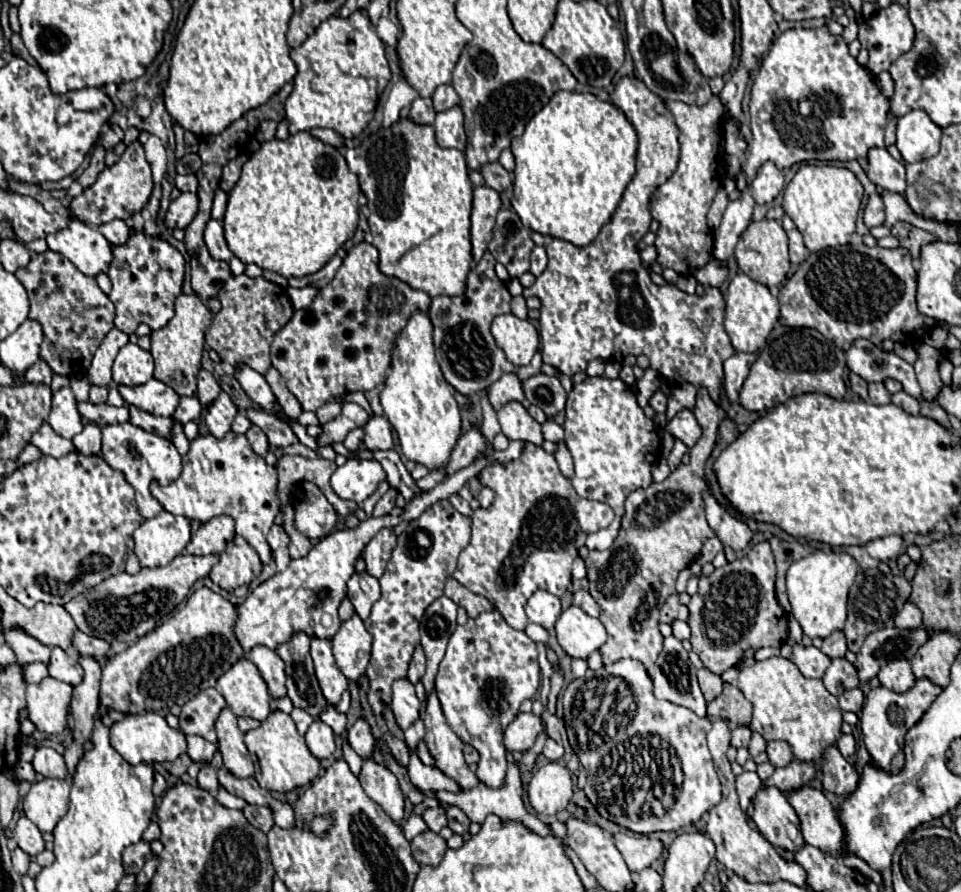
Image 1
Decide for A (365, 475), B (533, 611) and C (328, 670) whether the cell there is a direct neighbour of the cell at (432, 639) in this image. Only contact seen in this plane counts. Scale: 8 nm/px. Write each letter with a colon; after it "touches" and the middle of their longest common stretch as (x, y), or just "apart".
A: apart
B: apart
C: apart

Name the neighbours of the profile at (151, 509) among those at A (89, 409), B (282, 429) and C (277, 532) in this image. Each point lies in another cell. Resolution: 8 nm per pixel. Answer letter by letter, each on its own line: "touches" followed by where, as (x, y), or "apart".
A: touches (114, 423)
B: apart
C: apart

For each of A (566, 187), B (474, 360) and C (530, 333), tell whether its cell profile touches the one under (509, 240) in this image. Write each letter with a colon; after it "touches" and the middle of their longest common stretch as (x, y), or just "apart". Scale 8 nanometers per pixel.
A: touches (520, 219)
B: touches (492, 255)
C: apart

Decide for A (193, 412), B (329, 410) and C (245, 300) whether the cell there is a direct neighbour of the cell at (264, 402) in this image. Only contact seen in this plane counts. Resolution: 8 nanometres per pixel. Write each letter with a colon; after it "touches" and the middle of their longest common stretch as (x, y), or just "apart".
A: apart
B: apart
C: touches (251, 367)

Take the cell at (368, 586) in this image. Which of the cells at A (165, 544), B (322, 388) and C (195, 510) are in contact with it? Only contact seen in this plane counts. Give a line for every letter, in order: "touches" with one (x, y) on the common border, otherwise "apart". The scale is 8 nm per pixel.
A: apart
B: apart
C: apart

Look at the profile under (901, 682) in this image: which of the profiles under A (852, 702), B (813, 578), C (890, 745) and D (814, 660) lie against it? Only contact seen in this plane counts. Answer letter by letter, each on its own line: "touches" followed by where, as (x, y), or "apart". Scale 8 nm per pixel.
A: apart
B: apart
C: touches (896, 691)
D: apart

